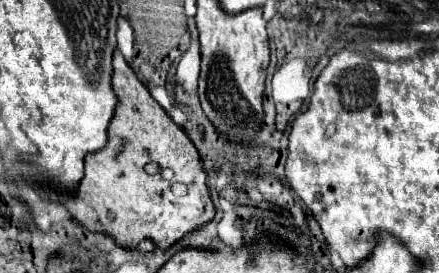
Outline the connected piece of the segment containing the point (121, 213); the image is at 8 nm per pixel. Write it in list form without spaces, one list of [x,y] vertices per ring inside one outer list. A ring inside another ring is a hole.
[[[119,50],[113,54],[111,82],[119,102],[107,130],[107,146],[85,156],[85,176],[77,188],[65,192],[45,182],[43,192],[49,200],[63,204],[79,224],[93,232],[111,234],[121,246],[135,248],[143,238],[151,238],[159,248],[169,248],[215,216],[199,150],[165,116]],[[147,162],[159,162],[161,172],[147,174]],[[165,170],[177,170],[177,176],[165,176]]]

